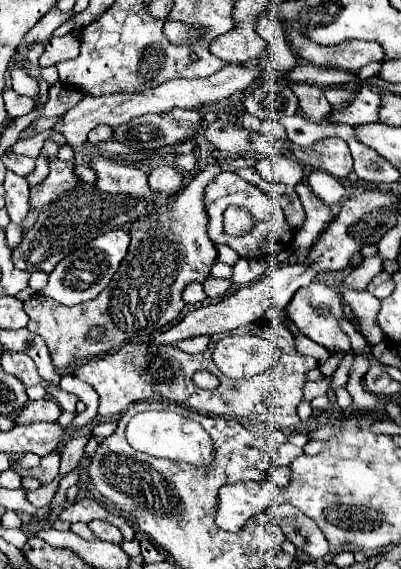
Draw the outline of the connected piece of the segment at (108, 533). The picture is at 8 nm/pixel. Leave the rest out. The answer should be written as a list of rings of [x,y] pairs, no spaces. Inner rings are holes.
[[[92,520],[88,523],[88,526],[94,532],[96,537],[102,541],[107,541],[117,545],[120,545],[120,543],[124,541],[124,537],[122,537],[120,529],[118,529],[118,527],[114,527],[114,525],[110,523],[106,523],[106,521]]]

